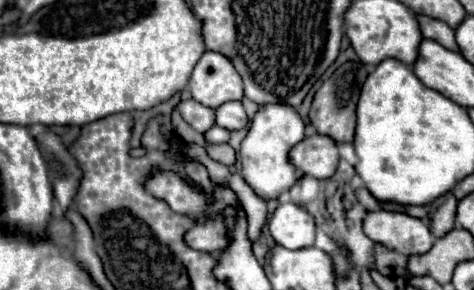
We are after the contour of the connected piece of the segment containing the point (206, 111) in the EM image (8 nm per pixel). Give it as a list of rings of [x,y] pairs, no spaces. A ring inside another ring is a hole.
[[[180,100],[180,104],[176,106],[178,112],[182,114],[182,118],[198,132],[206,132],[214,126],[214,110],[208,106],[202,106],[196,100]]]

